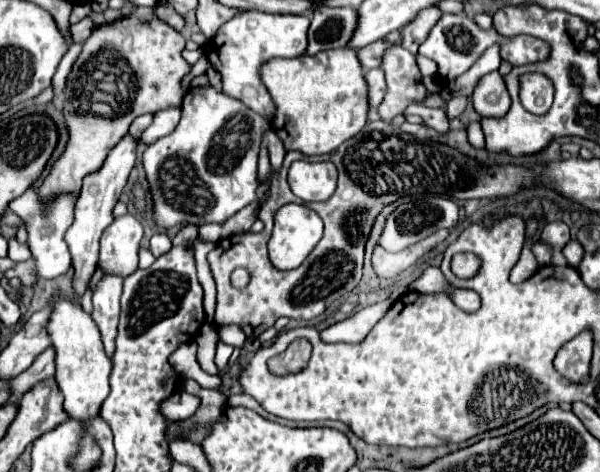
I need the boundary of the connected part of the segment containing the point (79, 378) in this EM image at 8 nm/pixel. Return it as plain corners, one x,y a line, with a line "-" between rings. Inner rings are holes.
55,296
49,304
51,316
47,332
55,348
55,382
65,396
65,412
73,420
89,420
97,416
99,406
109,394
111,358
105,354
97,324
79,302
71,302
69,296

